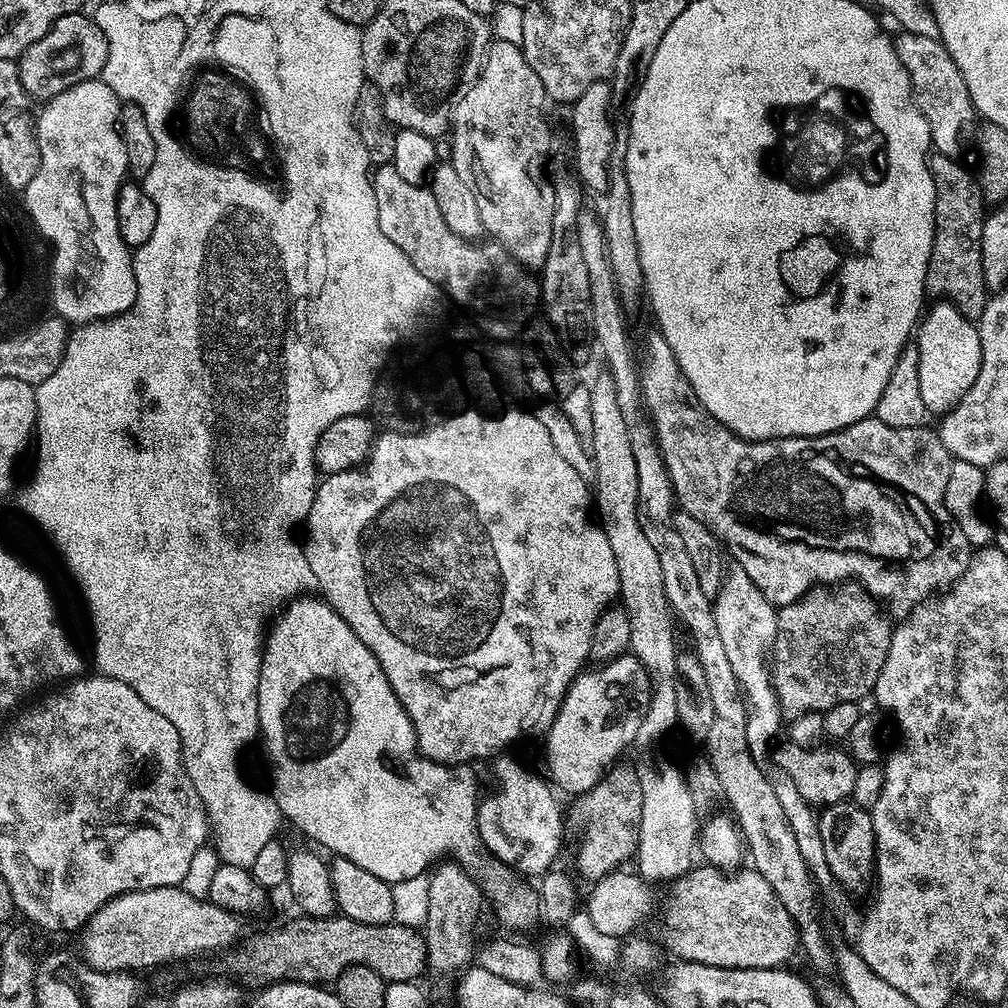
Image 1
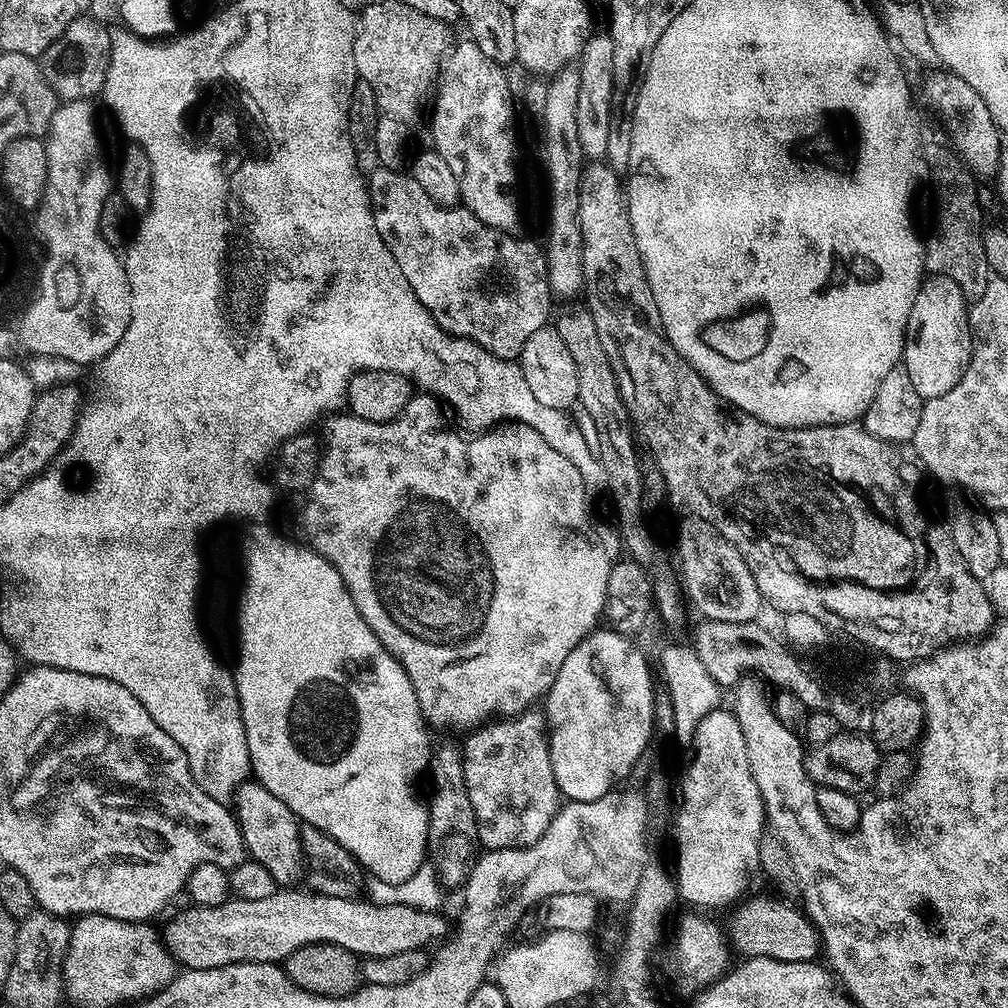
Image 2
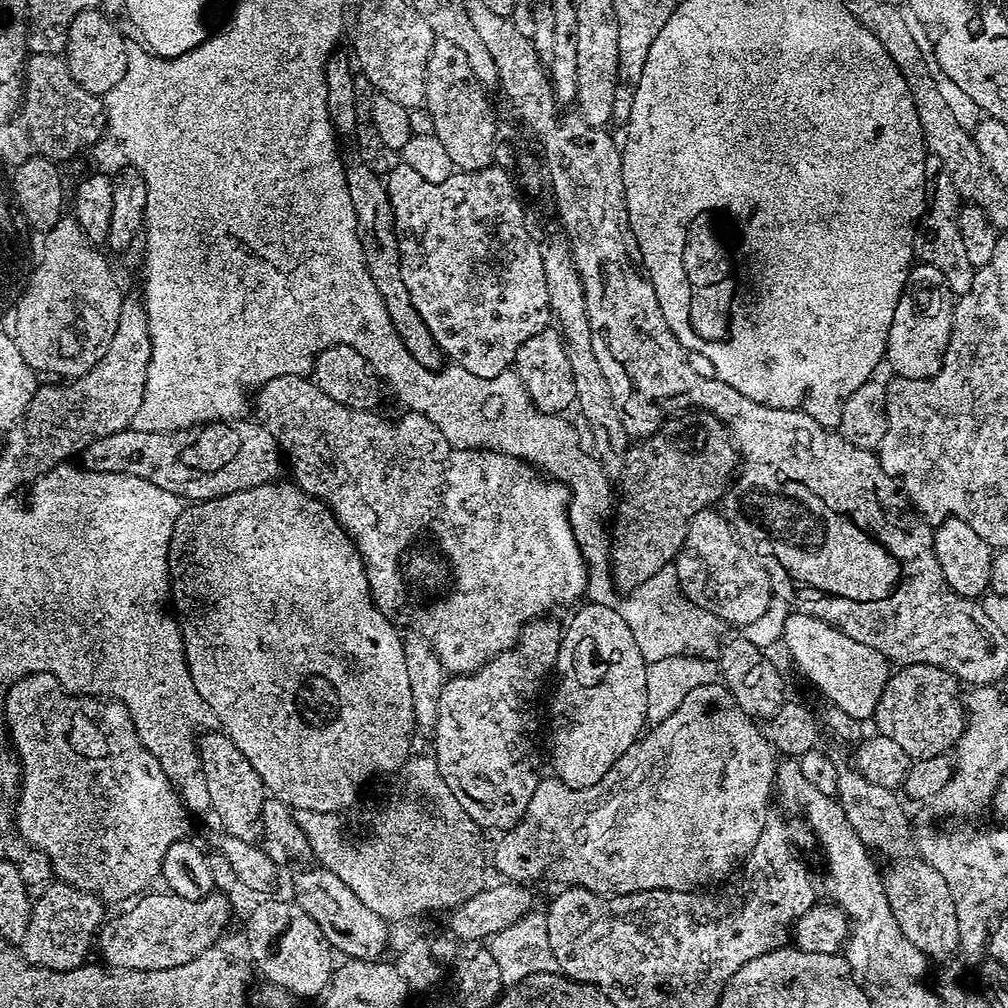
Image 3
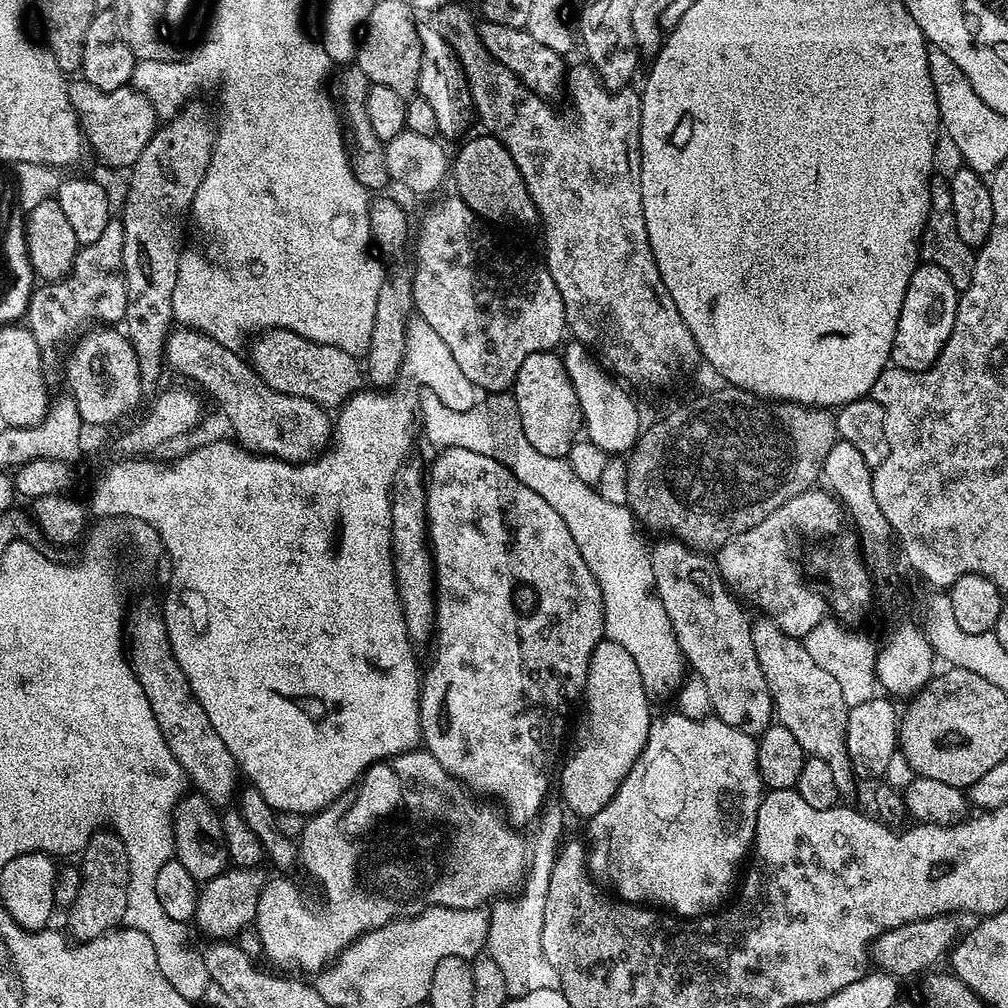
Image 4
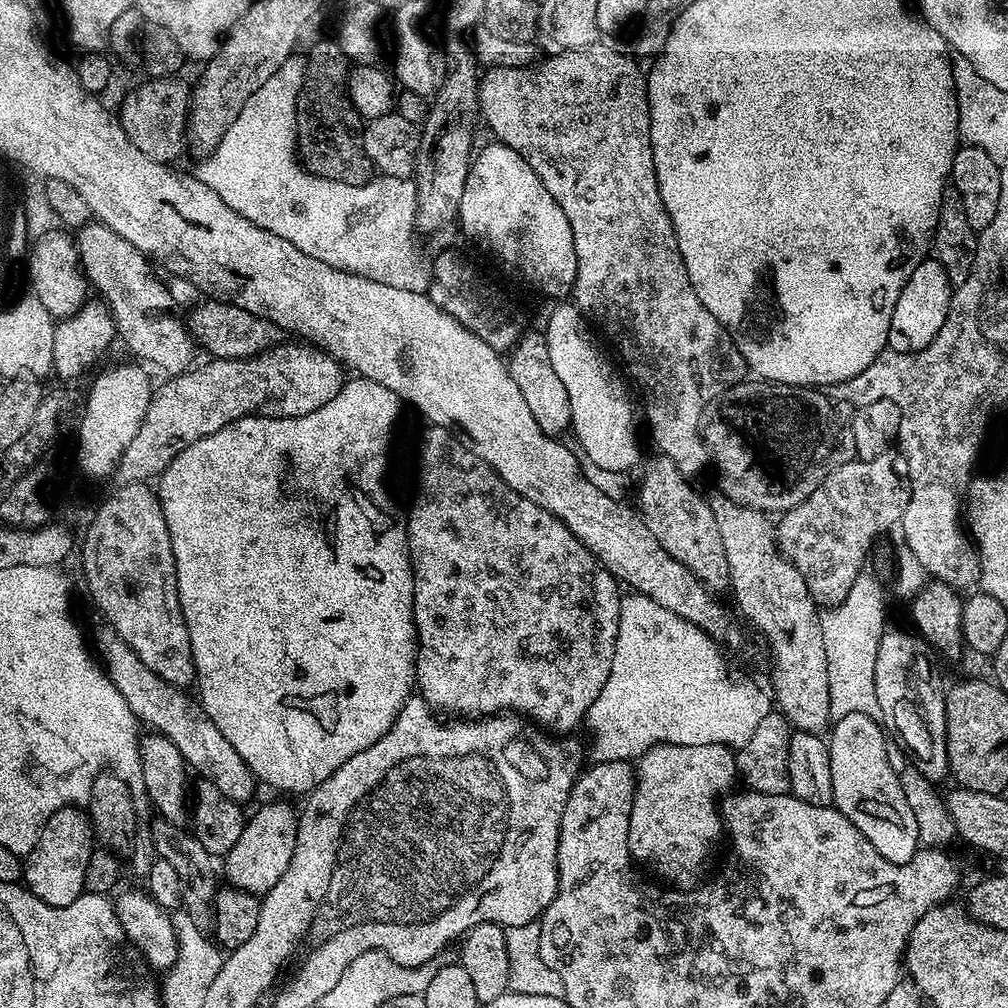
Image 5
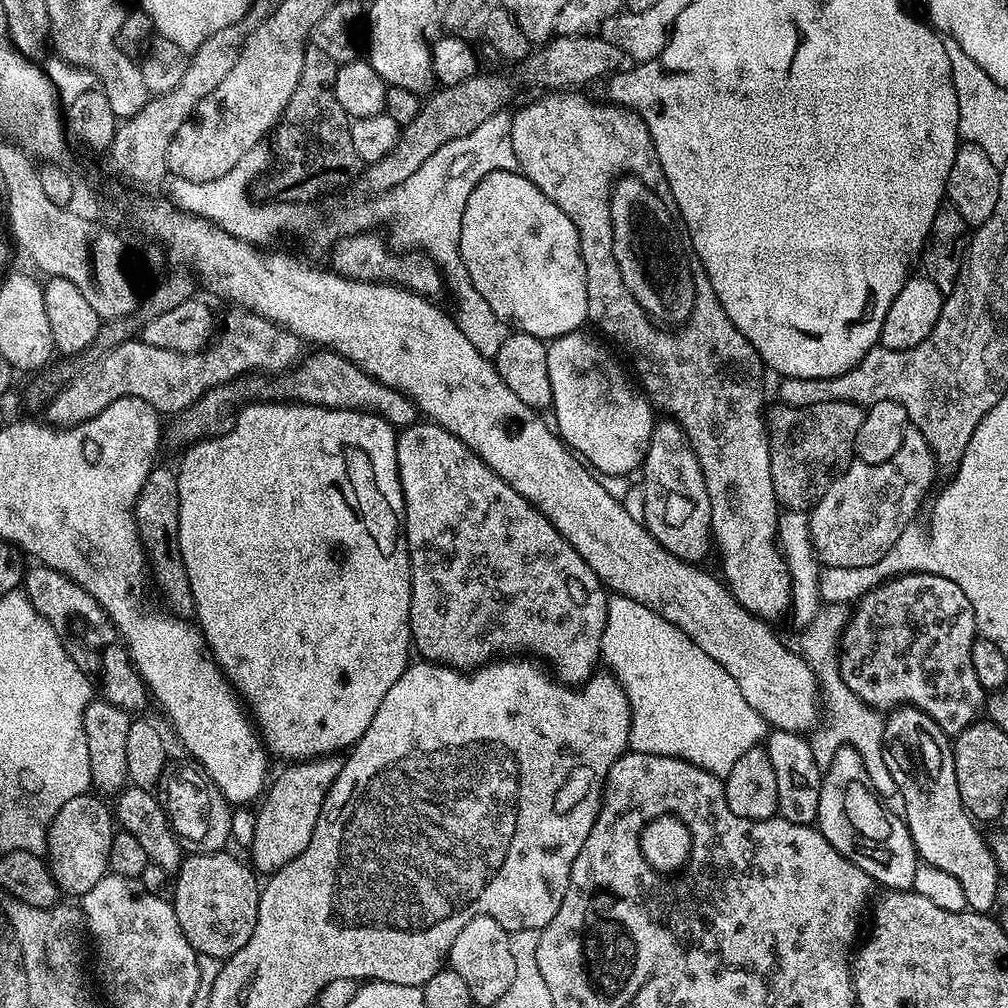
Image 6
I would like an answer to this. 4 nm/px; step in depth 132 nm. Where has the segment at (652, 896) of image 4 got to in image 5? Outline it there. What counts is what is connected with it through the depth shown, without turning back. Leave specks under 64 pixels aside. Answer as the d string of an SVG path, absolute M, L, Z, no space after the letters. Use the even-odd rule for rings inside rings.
M656 744L639 757L634 775L636 792L632 796L628 831L628 848L632 851L633 857L639 863L641 860L652 868L661 868L666 874L678 874L679 878L686 882L694 879L697 872L703 870L720 832L722 836L722 812L718 807L718 798L723 797L731 789L728 787L738 780L733 749L727 744L710 746Z

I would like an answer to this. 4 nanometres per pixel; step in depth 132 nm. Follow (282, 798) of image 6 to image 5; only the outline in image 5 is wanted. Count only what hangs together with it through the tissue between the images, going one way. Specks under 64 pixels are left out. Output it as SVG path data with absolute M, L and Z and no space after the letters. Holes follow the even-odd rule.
M276 800L273 804L264 804L256 813L247 817L238 842L228 851L222 860L222 872L228 875L227 883L242 892L248 892L257 898L263 897L274 886L278 878L286 874L290 858L294 858L298 812L290 805Z

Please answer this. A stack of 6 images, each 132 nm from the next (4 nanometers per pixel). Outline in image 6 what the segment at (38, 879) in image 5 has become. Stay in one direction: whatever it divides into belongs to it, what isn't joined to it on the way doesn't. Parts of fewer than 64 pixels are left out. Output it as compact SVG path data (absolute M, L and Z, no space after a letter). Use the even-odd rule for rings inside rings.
M85 794L78 798L70 798L48 827L48 839L46 841L46 859L48 869L56 880L56 885L61 893L68 892L76 898L82 898L102 877L109 875L108 859L110 858L110 842L114 831L114 816L108 808L99 800L96 794Z

